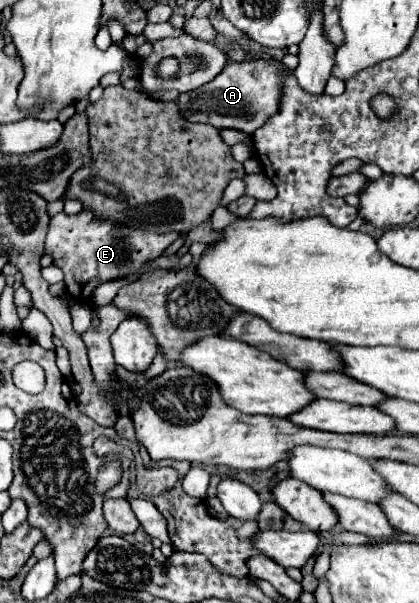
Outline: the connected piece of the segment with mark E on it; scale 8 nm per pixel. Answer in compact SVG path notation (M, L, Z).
M86 209L70 216L61 212L50 219L43 254L49 254L53 264L65 272L65 286L71 298L91 300L99 284L147 272L147 264L159 258L179 236L179 232L139 232L112 227L112 223L99 220Z

